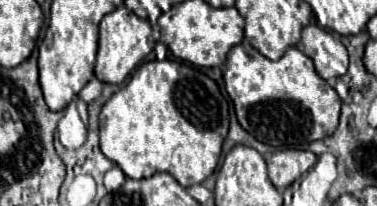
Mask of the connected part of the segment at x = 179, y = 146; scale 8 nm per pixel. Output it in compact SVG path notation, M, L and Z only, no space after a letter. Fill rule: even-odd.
M146 61L132 73L130 81L104 103L100 111L100 149L130 179L146 179L164 171L182 187L190 187L202 183L218 167L228 125L228 101L206 73L182 61Z

